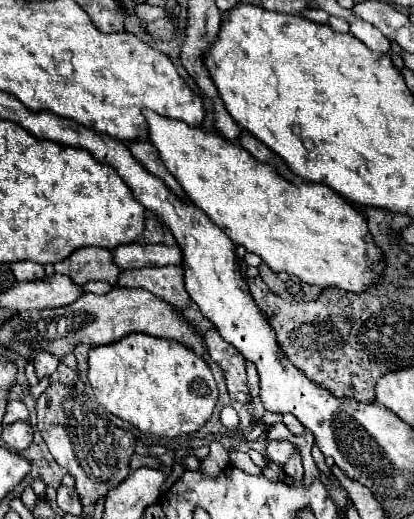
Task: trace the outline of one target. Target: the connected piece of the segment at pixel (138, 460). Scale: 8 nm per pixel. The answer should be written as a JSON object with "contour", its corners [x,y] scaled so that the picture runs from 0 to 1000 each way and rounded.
{"contour":[[[324,877],[319,888],[314,888],[314,908],[329,908],[338,900],[372,900],[372,904],[386,904],[391,892],[377,884],[377,881],[348,881],[348,877]]]}

